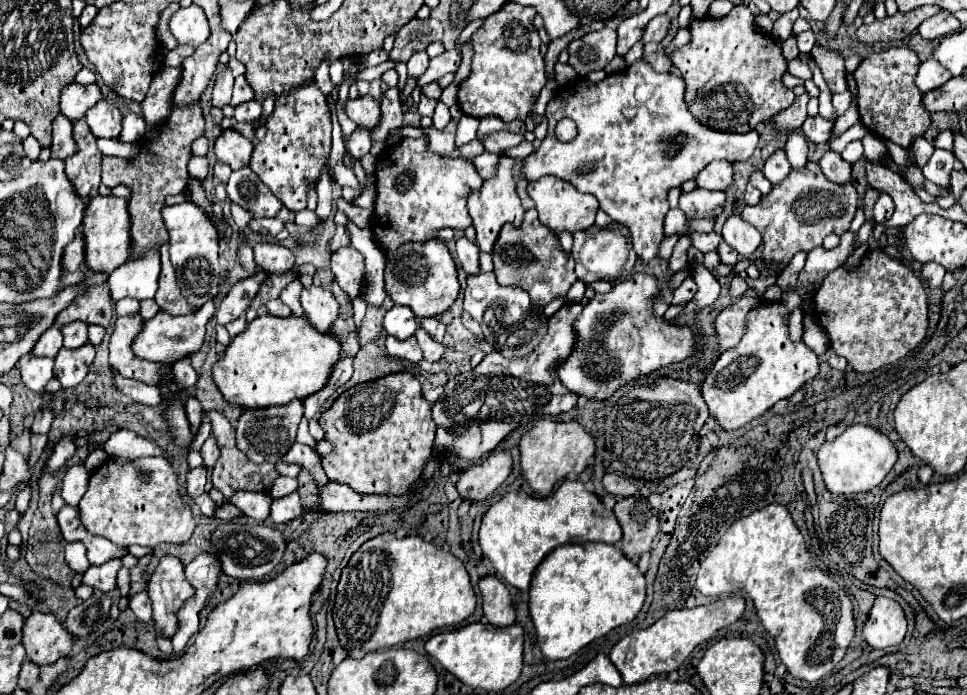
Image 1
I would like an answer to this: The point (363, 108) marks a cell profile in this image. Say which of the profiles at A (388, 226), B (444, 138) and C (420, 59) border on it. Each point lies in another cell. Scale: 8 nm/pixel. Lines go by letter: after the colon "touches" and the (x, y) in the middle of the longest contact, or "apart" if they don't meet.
A: apart
B: apart
C: apart

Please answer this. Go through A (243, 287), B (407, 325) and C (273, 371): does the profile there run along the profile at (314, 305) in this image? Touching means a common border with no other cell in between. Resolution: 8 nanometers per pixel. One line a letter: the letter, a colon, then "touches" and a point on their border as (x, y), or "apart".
A: apart
B: apart
C: touches (315, 328)

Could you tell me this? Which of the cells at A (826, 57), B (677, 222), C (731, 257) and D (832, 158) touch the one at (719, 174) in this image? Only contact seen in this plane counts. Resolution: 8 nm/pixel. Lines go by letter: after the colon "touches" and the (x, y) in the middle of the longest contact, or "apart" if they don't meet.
A: apart
B: apart
C: apart
D: apart

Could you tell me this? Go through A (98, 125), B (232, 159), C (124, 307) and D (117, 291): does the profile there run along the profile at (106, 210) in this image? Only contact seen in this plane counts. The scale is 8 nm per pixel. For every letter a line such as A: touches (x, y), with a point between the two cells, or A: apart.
A: apart
B: apart
C: apart
D: touches (118, 266)

